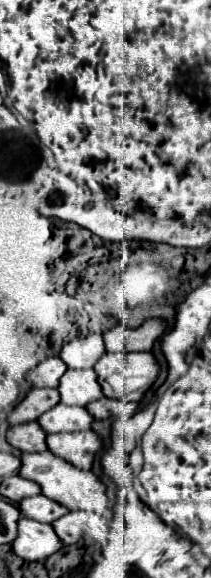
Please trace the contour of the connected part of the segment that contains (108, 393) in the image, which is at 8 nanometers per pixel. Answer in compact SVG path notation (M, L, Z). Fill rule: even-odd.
M128 352L124 354L124 368L120 372L120 356L104 354L96 364L98 382L106 398L124 402L142 400L160 374L160 364L154 352ZM106 356L106 362L104 362Z

